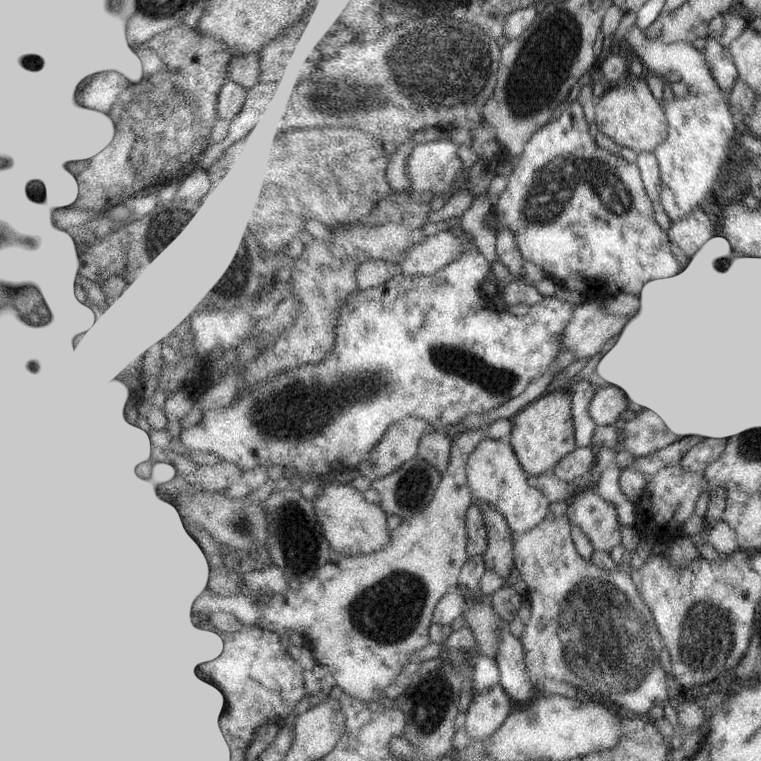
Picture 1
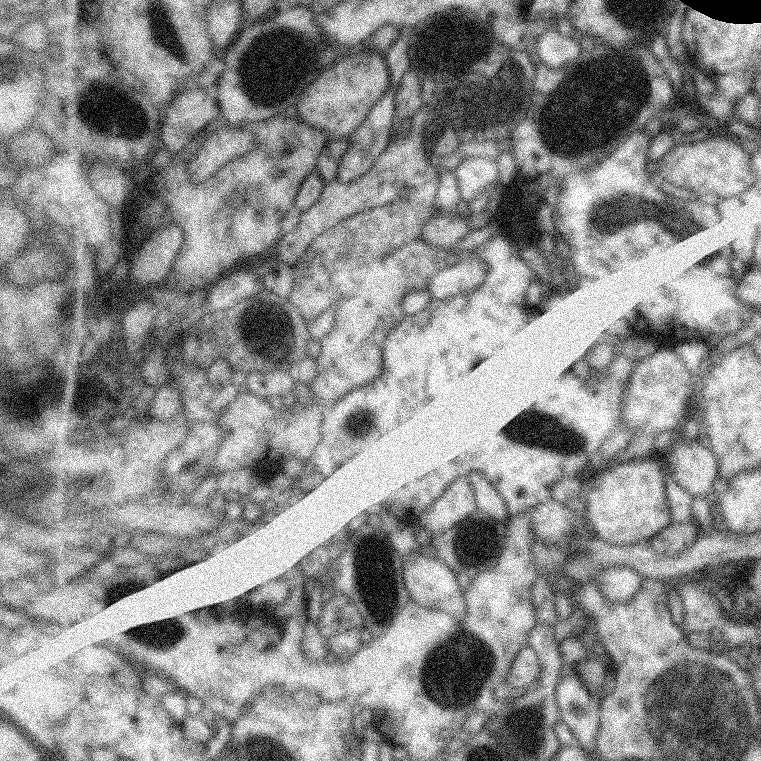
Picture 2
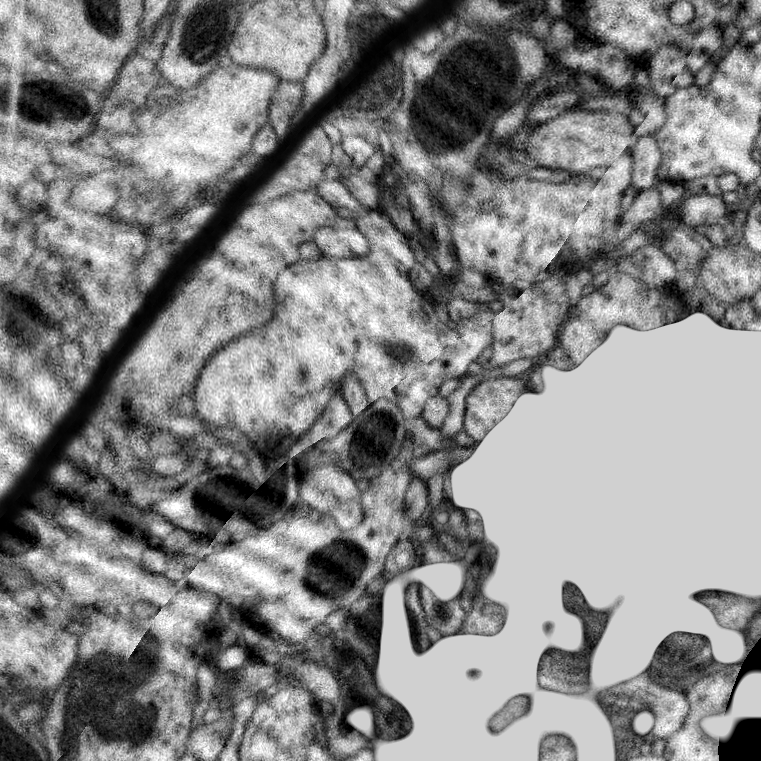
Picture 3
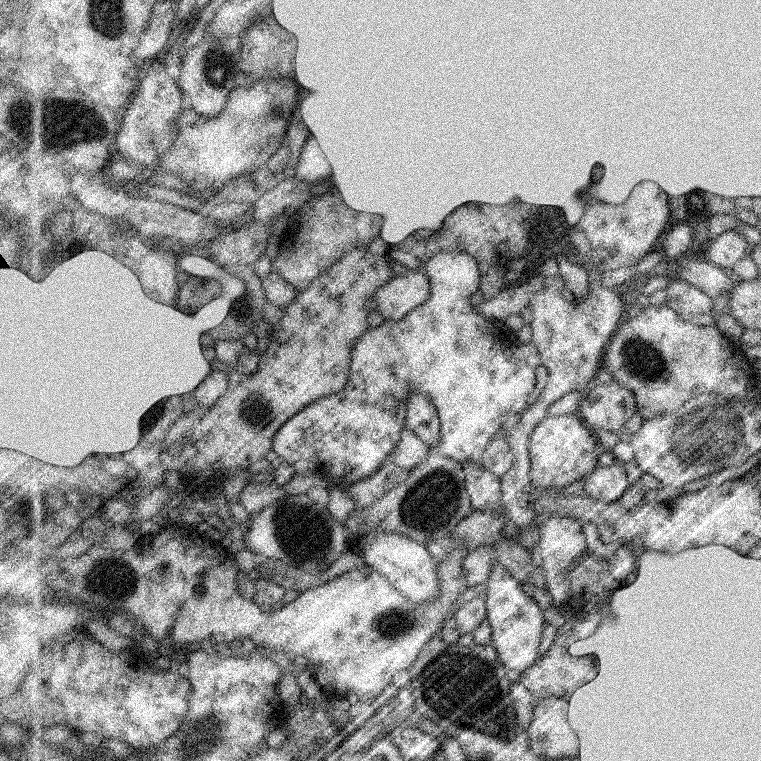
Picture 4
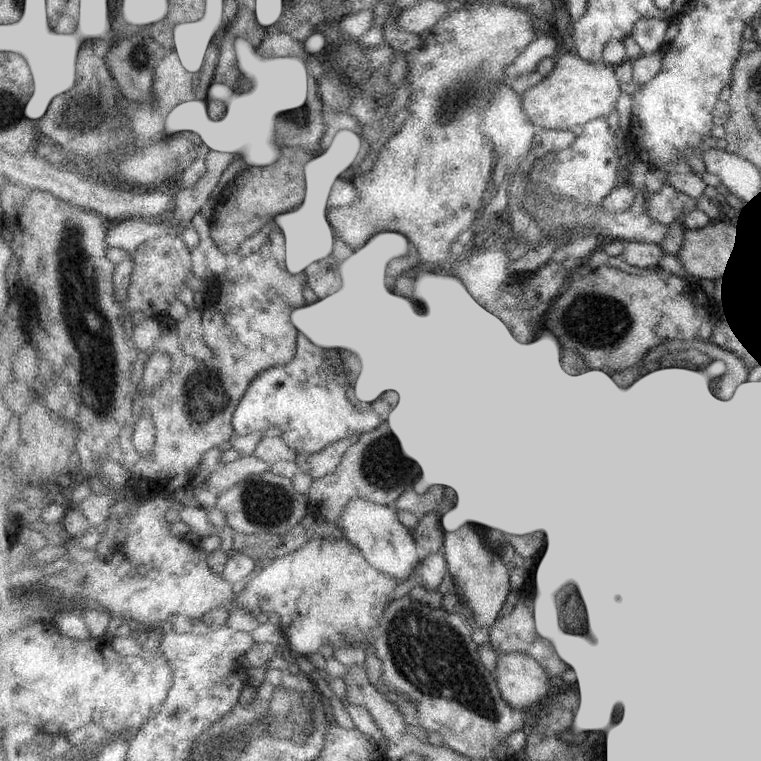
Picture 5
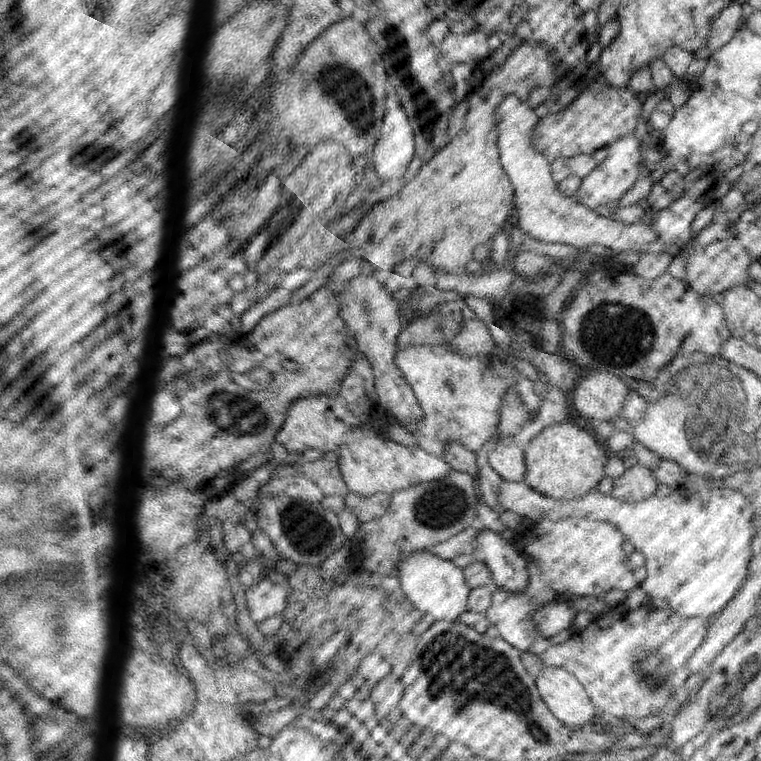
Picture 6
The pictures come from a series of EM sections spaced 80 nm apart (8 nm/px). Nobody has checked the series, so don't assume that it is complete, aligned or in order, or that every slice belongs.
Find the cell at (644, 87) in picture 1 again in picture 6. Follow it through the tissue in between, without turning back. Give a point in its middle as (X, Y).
(600, 118)

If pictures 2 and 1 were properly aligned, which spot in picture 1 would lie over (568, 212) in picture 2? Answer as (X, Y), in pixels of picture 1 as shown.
(521, 190)

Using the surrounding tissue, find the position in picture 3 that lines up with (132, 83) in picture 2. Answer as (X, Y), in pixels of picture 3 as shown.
(75, 72)

